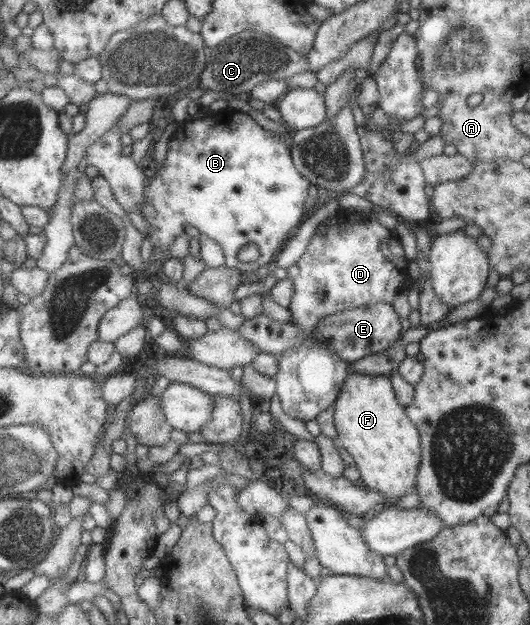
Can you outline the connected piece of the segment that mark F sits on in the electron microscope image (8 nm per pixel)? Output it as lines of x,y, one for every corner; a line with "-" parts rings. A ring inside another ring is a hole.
354,372
333,406
337,441
355,457
363,485
383,493
385,506
393,507
408,491
416,489
423,460
421,430
398,399
393,381
389,375

